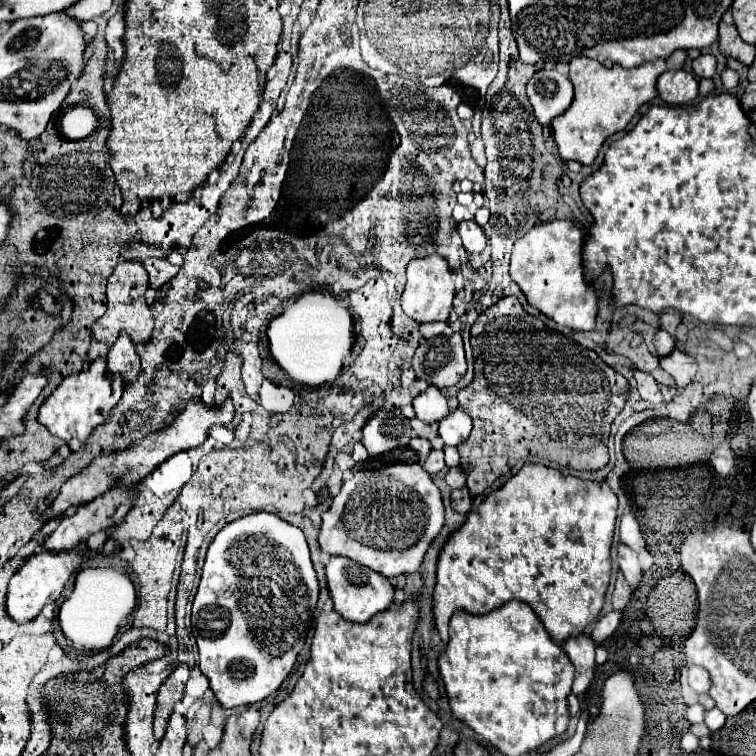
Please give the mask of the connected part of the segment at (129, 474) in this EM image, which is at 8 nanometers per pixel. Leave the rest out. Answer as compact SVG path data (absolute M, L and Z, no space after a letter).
M194 397L186 403L186 407L176 415L176 419L172 421L172 425L166 425L162 429L158 429L158 433L150 433L150 437L144 437L142 441L136 441L134 445L130 445L130 449L122 449L118 453L110 453L110 455L100 455L96 457L86 469L82 469L80 473L76 473L74 477L70 477L62 489L60 495L56 497L56 501L52 503L52 507L44 513L44 521L64 515L68 509L92 501L94 497L106 493L110 489L110 485L120 483L120 485L130 485L136 481L142 481L148 473L152 473L162 461L166 461L168 457L186 451L186 449L194 449L198 445L202 445L208 437L208 429L216 423L220 425L228 425L234 419L234 405L230 401L230 397L220 405L204 405L200 399L194 401Z

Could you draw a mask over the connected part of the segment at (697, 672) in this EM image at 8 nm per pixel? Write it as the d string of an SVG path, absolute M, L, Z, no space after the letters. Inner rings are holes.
M692 665L688 669L688 681L696 693L708 693L708 689L710 689L710 675L702 667Z

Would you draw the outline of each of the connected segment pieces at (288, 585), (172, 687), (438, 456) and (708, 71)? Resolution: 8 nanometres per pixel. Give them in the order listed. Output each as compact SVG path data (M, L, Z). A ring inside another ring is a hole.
M252 513L252 515L240 517L240 519L232 521L232 523L228 523L214 537L214 541L210 543L208 553L206 553L206 563L204 563L204 569L202 569L202 579L200 579L198 593L196 593L196 599L194 599L194 605L192 605L192 633L194 633L196 645L198 645L198 657L200 657L198 659L198 667L208 677L210 689L214 691L214 695L220 701L222 707L240 707L240 705L258 703L258 701L266 699L270 693L274 693L282 685L282 681L286 679L286 675L292 671L298 653L304 647L306 635L308 635L308 631L312 627L316 601L318 601L318 579L316 579L314 567L312 567L312 559L310 559L306 537L304 537L304 533L298 527L286 523L284 519L280 519L274 513Z
M178 663L176 669L170 673L170 677L160 685L158 689L158 709L154 711L154 735L160 741L164 737L164 729L168 723L170 713L174 711L174 705L182 699L184 693L184 683L188 681L190 675L190 667L186 663Z
M432 451L424 463L424 469L430 473L430 475L436 475L438 471L442 471L446 465L444 465L444 453L442 451Z
M708 53L708 55L700 55L698 59L694 59L692 69L696 73L696 77L712 77L716 71L716 59Z

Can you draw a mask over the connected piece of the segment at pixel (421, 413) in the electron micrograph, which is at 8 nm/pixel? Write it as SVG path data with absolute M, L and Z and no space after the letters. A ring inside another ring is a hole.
M434 385L416 397L412 401L412 407L416 411L416 417L424 423L438 423L450 413L446 395Z

